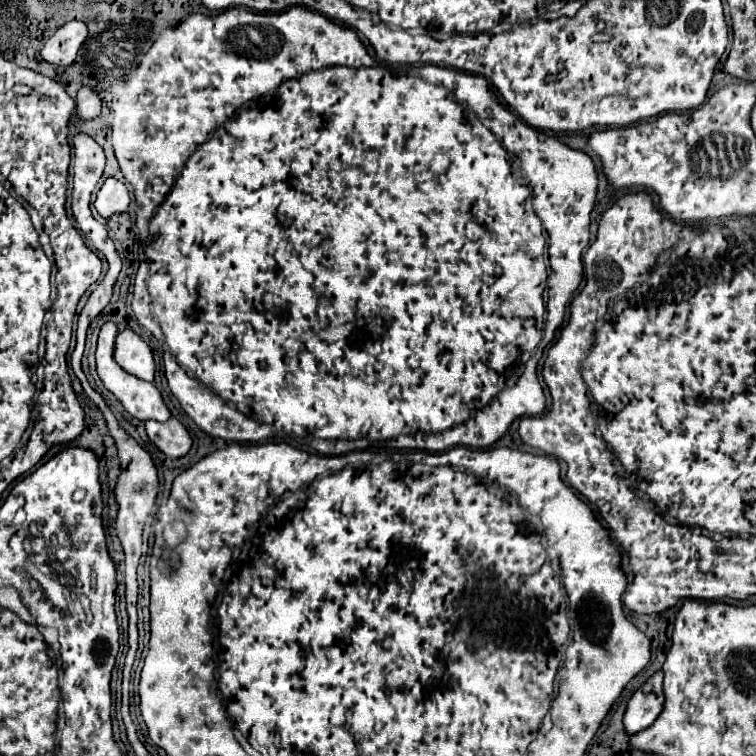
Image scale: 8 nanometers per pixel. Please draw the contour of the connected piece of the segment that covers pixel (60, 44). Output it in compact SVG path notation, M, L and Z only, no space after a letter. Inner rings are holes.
M80 20L66 22L60 26L44 44L42 48L42 58L50 64L58 66L68 66L76 60L80 46L84 44L88 36L88 26Z

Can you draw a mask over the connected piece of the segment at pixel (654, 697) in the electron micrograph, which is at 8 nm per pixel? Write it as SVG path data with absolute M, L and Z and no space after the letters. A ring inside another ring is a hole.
M662 672L650 676L642 688L638 688L634 696L628 700L628 708L624 714L624 730L630 736L654 724L654 720L662 712L662 704L664 704Z

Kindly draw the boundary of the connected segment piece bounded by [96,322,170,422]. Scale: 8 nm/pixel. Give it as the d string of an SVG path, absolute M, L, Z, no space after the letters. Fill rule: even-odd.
M106 322L102 328L100 328L100 334L98 334L98 348L96 348L96 372L102 380L102 384L118 398L118 402L126 408L126 412L130 412L134 418L138 418L140 422L146 422L146 420L158 420L158 422L166 422L170 418L170 412L160 396L160 392L156 390L156 386L152 382L144 382L144 380L138 380L134 376L128 376L114 360L112 356L112 348L114 348L114 338L118 334L118 326L114 322Z

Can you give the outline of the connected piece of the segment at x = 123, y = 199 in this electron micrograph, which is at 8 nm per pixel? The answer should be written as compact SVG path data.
M106 178L102 188L96 194L96 210L100 212L102 218L108 218L118 212L126 212L130 204L130 196L126 190L126 184L116 180L116 178Z

